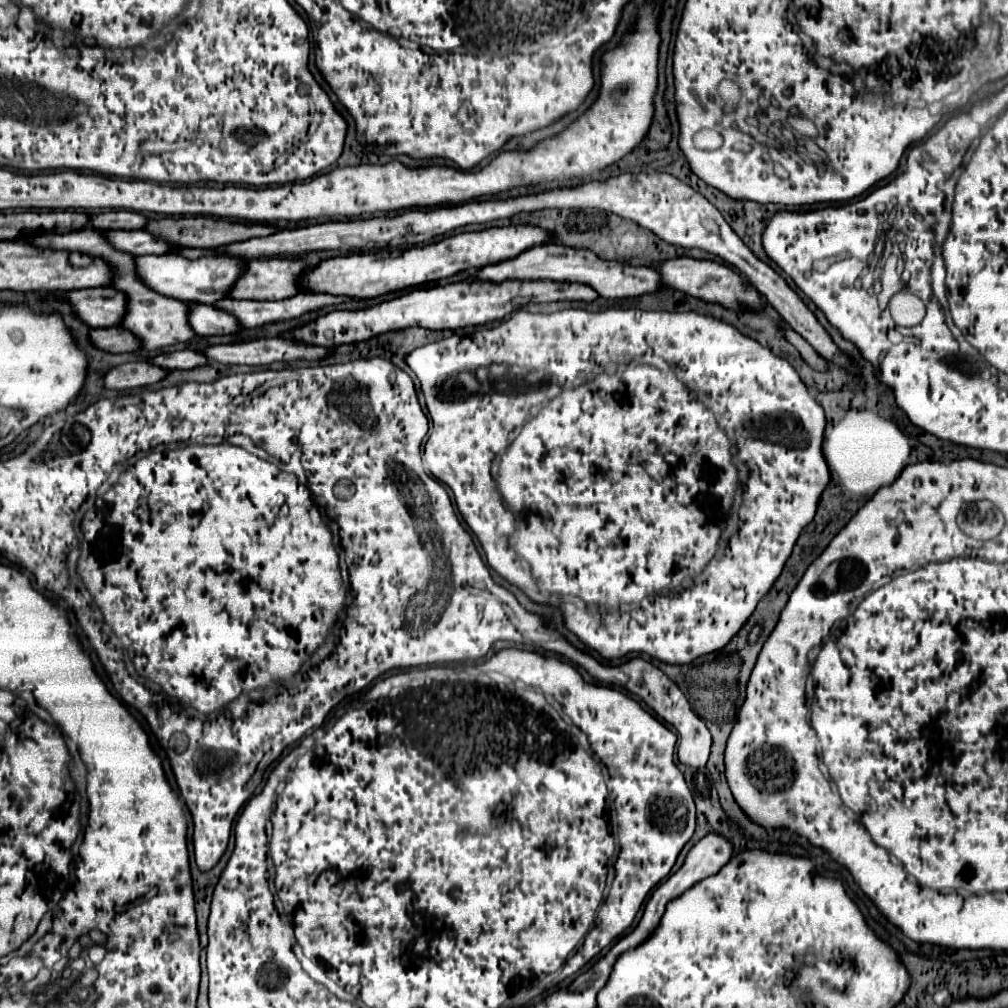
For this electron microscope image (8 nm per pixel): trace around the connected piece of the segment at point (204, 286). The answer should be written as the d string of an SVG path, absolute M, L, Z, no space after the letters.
M145 255L135 259L137 259L137 277L141 279L141 283L145 283L145 287L165 297L173 297L179 301L201 301L205 305L213 305L215 301L227 295L229 287L237 281L237 275L243 271L243 261L245 261L231 255L217 255L217 257L209 255L209 257L199 257L195 261L175 255L161 255L161 257Z

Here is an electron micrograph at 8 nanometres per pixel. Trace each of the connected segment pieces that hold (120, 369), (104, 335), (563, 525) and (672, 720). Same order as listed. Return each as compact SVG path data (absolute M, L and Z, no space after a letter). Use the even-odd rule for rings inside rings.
M137 361L137 363L123 363L113 369L109 369L103 377L105 389L133 389L133 387L145 387L151 385L159 379L163 379L169 371L159 369L157 365L151 365L147 361Z
M109 327L109 329L91 329L89 339L93 347L107 351L107 353L125 353L137 351L139 341L123 327Z
M581 308L563 309L563 311L557 311L557 313L529 313L529 311L519 309L519 311L515 311L507 321L501 321L501 323L495 325L495 327L483 327L483 329L477 329L477 331L473 331L473 333L469 333L469 335L463 335L463 337L451 335L451 337L441 339L441 341L437 341L437 343L429 343L429 345L425 345L425 347L419 347L419 349L415 349L415 351L407 357L407 363L409 363L411 371L417 375L419 383L421 383L421 391L423 391L423 395L425 395L425 403L427 403L427 409L429 409L431 419L433 419L433 429L431 429L429 439L427 439L427 443L425 443L423 448L423 459L427 461L427 467L429 467L431 475L453 491L457 509L459 509L459 513L463 515L463 519L465 519L465 523L469 525L469 529L477 535L477 539L479 539L479 543L481 543L481 547L483 547L483 551L485 551L485 557L487 557L489 567L491 567L493 571L497 571L505 581L509 581L511 585L519 587L521 591L527 589L527 587L523 585L523 579L531 579L531 585L537 583L537 591L539 591L539 593L549 593L549 595L555 595L555 597L559 597L559 599L561 599L561 597L573 597L573 599L581 601L581 605L571 605L571 603L563 603L563 601L561 601L563 623L565 623L565 627L567 627L573 635L579 637L579 641L581 641L585 647L597 651L603 659L621 659L621 657L625 657L625 655L629 655L629 653L645 653L645 655L649 655L649 657L653 657L653 659L659 659L659 661L663 661L663 663L669 663L669 665L689 665L689 663L693 663L697 657L703 657L703 655L707 655L707 653L721 651L725 645L729 645L729 643L733 641L733 637L739 635L739 631L745 627L747 619L753 615L753 611L757 609L759 601L769 593L769 587L775 585L777 575L781 575L781 569L785 567L785 561L789 559L789 553L793 551L793 545L795 545L797 537L801 535L801 529L805 529L805 525L809 525L809 521L813 521L813 517L815 517L815 513L817 513L817 501L821 501L821 493L825 493L825 489L829 487L829 483L831 483L831 479L833 479L833 475L829 473L829 465L827 465L827 461L825 461L825 455L823 455L823 435L825 435L825 427L827 427L825 411L823 411L823 407L809 395L807 385L799 379L799 373L795 371L795 367L793 367L787 359L775 355L769 347L763 347L759 341L755 341L755 339L743 335L743 333L741 333L739 329L735 329L731 323L719 321L717 317L711 317L711 315L699 315L699 313L695 313L695 311L669 313L669 311L643 311L643 309L605 309L605 311L595 311L595 313ZM499 367L501 367L501 369L505 367L505 371L501 371L501 375L495 375L495 369L499 369ZM611 367L616 367L616 370L619 369L619 371L615 371L615 373L599 373L599 371L603 371L603 369L611 369ZM467 389L479 389L479 393L477 393L475 397L473 397L473 393L469 393L469 397L467 397ZM549 389L553 389L553 399L551 399L549 405L543 407L535 417L531 417L531 415L533 415L533 413L529 413L529 409L533 409L531 399L533 399L533 397L549 397ZM709 409L715 411L715 415L719 417L721 423L717 421L717 417L713 417L713 413L709 413ZM744 426L745 441L743 441L743 447L739 449L739 461L741 461L745 467L749 467L751 473L749 473L749 479L747 479L747 493L743 495L743 505L741 505L741 509L739 509L741 527L739 527L737 535L729 539L729 547L727 547L727 551L721 555L721 561L717 561L717 555L719 555L719 549L721 549L721 545L719 545L719 543L721 543L721 529L725 529L725 521L729 519L729 513L733 513L733 511L731 511L731 509L733 509L733 497L741 491L739 467L737 467L735 457L733 457L733 453L731 453L731 441L729 441L729 437L727 437L727 430L734 430ZM507 443L509 443L509 451L505 453L507 457L503 457L503 461L499 463L499 491L497 491L497 485L495 485L495 481L493 481L493 477L491 477L491 461L493 461L493 455L501 453L501 451L507 447ZM499 493L501 493L505 505L507 505L507 507L511 509L511 513L515 515L515 533L509 537L509 545L507 545L507 531L505 531L505 525L503 525L505 507L503 507L503 503L501 503ZM509 547L511 547L521 559L519 559ZM703 573L707 573L705 579L695 585L695 577L699 577L699 575L703 575Z
M633 659L633 675L629 681L623 685L629 693L637 695L641 701L645 701L661 719L665 719L669 725L675 727L677 731L677 757L683 765L689 767L705 767L707 757L709 757L709 747L711 747L711 733L707 725L703 723L701 717L697 717L691 711L691 705L683 691L659 669L655 669L649 661L645 659Z

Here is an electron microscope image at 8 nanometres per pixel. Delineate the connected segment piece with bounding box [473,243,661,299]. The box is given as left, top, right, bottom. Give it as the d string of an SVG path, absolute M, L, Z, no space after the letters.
M541 245L541 247L531 247L523 251L521 255L513 259L505 259L493 265L485 265L475 271L473 279L479 281L491 281L491 283L501 283L505 279L551 279L551 281L577 281L577 283L587 283L591 285L599 295L607 299L617 299L617 297L637 297L643 293L653 293L661 285L659 273L651 267L633 267L633 265L621 265L617 261L603 261L599 259L593 251L585 249L571 249L571 247L561 247L561 245Z

